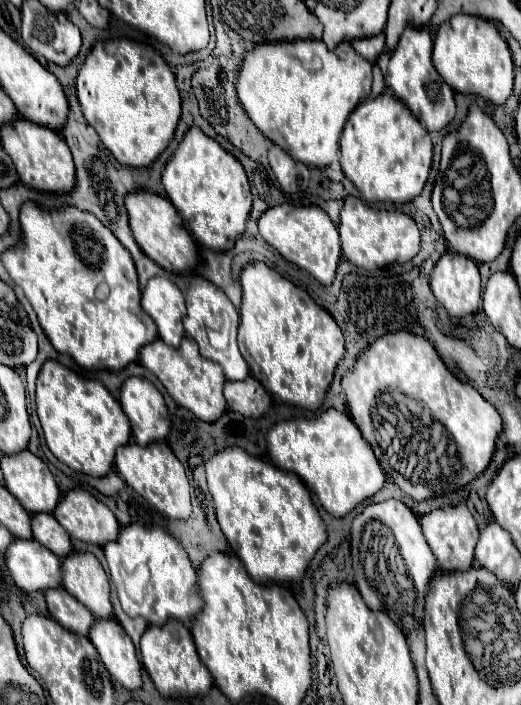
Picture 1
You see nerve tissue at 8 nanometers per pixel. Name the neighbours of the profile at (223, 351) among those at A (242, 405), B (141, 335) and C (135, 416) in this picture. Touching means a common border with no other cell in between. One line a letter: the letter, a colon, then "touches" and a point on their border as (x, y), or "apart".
A: touches (239, 381)
B: apart
C: apart

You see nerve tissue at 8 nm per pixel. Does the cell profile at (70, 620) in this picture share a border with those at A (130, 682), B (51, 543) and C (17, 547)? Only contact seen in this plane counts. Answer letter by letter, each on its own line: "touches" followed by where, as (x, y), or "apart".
A: touches (91, 627)
B: apart
C: touches (51, 588)

